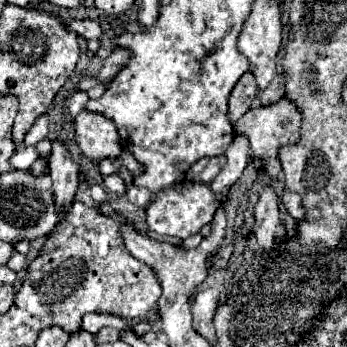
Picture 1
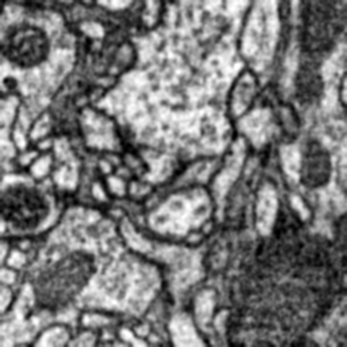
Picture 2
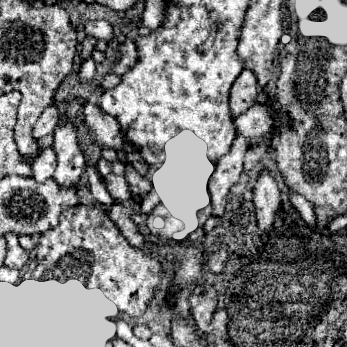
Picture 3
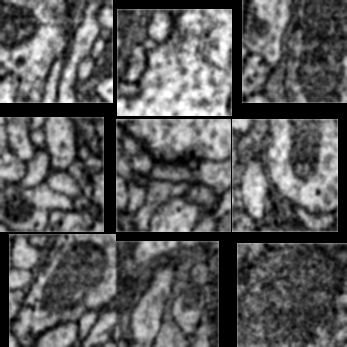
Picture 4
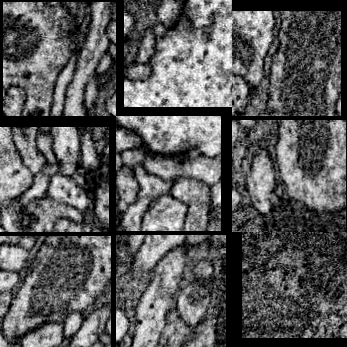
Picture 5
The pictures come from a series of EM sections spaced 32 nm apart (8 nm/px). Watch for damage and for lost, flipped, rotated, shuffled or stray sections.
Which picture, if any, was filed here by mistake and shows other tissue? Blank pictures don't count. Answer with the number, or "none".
none

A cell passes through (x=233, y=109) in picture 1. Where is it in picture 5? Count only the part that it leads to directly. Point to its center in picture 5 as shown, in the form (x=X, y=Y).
(x=236, y=93)

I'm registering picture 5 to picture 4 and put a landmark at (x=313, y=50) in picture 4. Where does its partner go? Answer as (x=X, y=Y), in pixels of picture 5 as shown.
(x=296, y=73)

